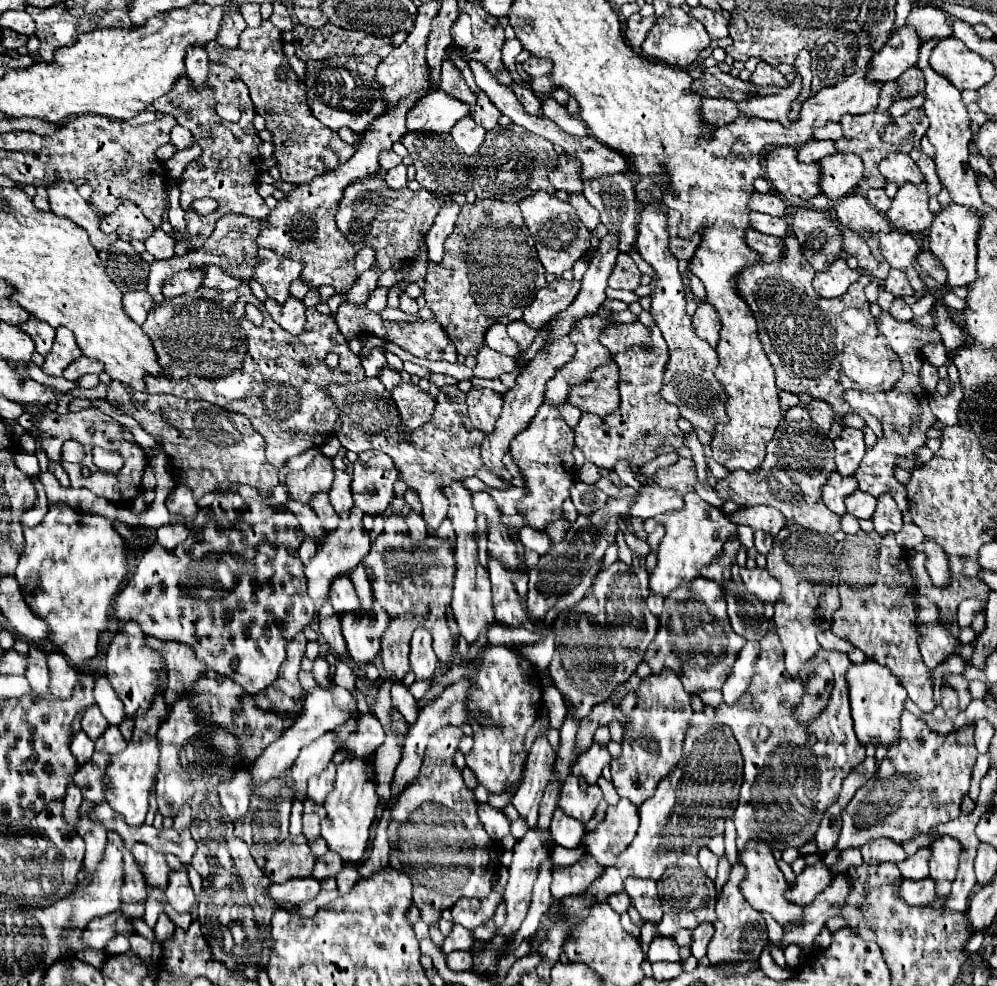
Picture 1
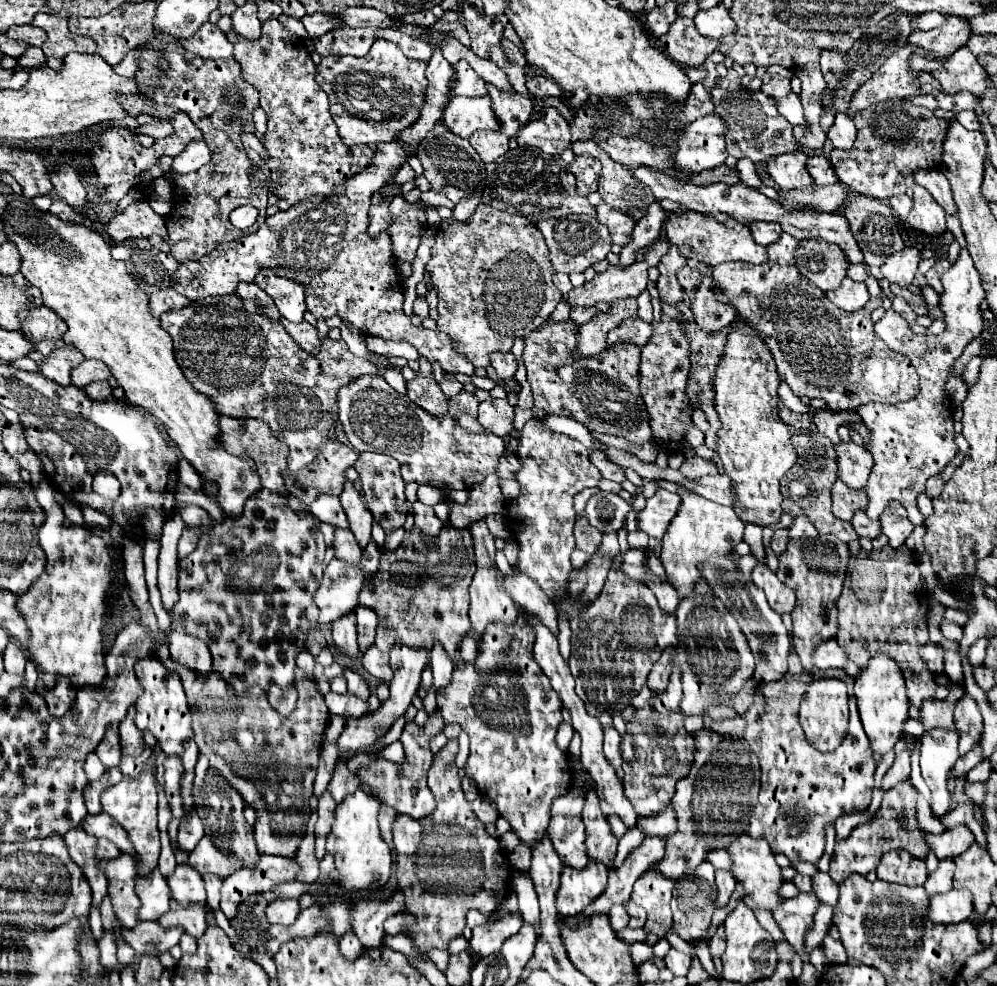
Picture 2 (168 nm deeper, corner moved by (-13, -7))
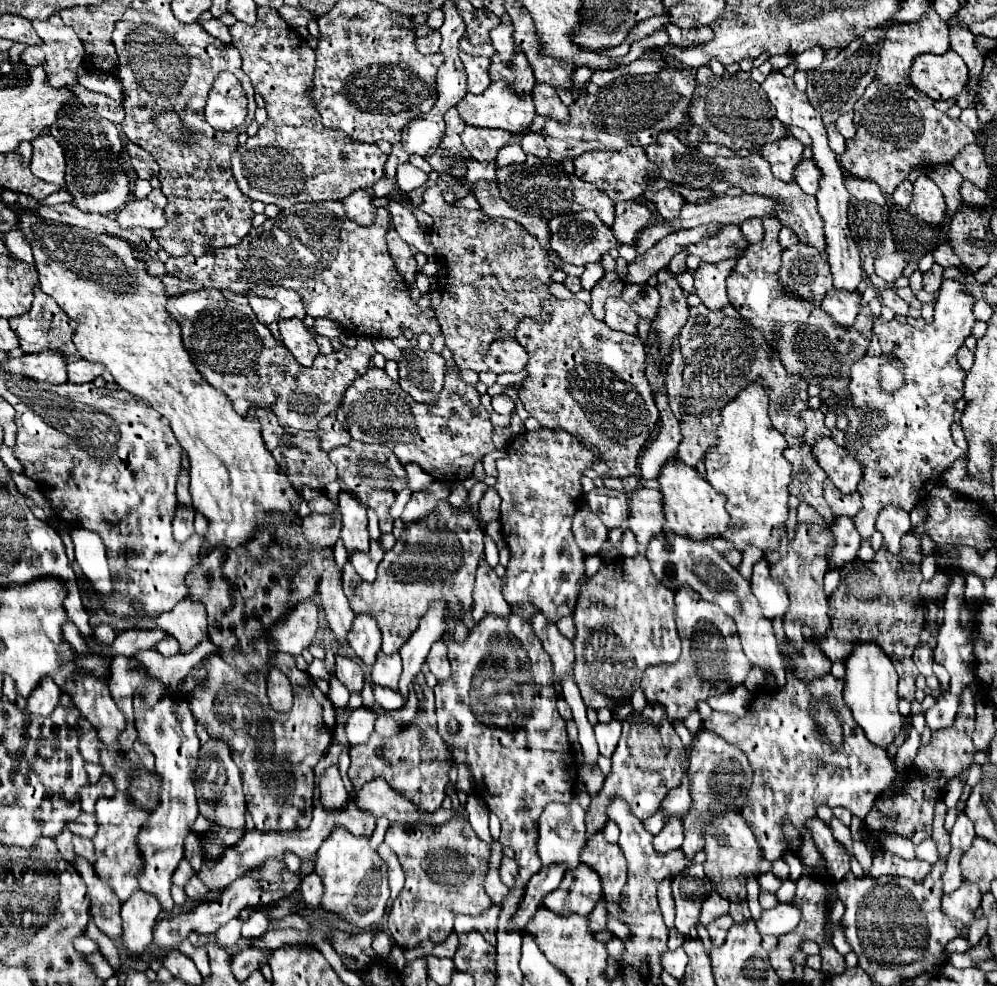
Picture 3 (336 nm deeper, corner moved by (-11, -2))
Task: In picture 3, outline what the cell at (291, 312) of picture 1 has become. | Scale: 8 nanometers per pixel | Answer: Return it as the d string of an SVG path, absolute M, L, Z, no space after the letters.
M285 319L279 323L279 333L283 337L285 347L291 351L297 363L303 367L311 367L313 359L319 355L319 347L311 337L309 329L299 319Z

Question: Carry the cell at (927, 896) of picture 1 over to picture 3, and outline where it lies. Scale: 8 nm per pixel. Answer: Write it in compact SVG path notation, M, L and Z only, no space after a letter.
M965 881L957 891L943 895L943 913L965 925L971 925L975 921L975 911L979 909L979 905L981 891L971 881Z

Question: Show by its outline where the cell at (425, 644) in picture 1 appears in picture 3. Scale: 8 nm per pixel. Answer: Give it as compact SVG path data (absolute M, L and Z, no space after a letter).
M437 641L427 657L427 665L431 673L437 677L437 681L447 681L451 677L451 665L447 659L447 645L443 641Z

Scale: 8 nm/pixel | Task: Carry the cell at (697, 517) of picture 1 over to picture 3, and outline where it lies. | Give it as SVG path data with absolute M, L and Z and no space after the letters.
M669 459L659 475L659 491L663 493L663 513L665 527L671 527L673 533L693 539L707 541L707 537L717 537L719 531L729 527L729 513L725 511L725 497L719 495L695 467L681 463L679 459Z

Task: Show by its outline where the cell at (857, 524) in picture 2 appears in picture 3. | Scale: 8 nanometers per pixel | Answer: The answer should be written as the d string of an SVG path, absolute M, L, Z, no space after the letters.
M835 517L835 523L829 527L835 539L835 545L827 553L829 569L841 569L857 557L861 537L849 517Z

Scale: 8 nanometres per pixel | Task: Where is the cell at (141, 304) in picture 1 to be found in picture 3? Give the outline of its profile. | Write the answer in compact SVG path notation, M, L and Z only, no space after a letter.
M163 275L161 277L161 281L163 281L163 285L165 285L165 289L167 289L167 295L169 297L175 297L175 295L183 295L183 293L187 293L187 291L193 291L195 289L195 285L193 283L185 283L185 281L181 281L181 279L177 279L175 275Z

